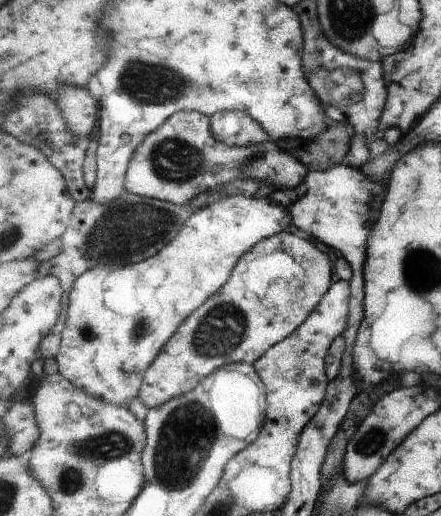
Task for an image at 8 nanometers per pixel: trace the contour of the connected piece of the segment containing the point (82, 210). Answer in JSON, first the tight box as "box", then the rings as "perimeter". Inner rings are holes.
{"box":[40,180,277,359],"perimeter":[[[237,180],[233,185],[221,186],[217,190],[211,190],[206,194],[195,198],[189,205],[181,205],[166,202],[157,198],[146,198],[139,194],[131,193],[129,190],[122,198],[116,199],[110,204],[98,204],[89,199],[79,202],[75,208],[75,217],[71,219],[69,231],[63,236],[64,250],[53,259],[42,263],[40,275],[58,277],[63,284],[65,301],[62,318],[58,325],[43,340],[40,347],[44,359],[57,357],[62,350],[62,341],[66,328],[67,313],[70,306],[70,295],[75,282],[80,275],[87,273],[93,267],[117,263],[117,267],[139,263],[150,257],[156,256],[164,247],[167,247],[177,236],[185,224],[198,211],[211,207],[214,203],[221,202],[229,195],[251,195],[254,198],[269,199],[277,187],[261,180]]]}

